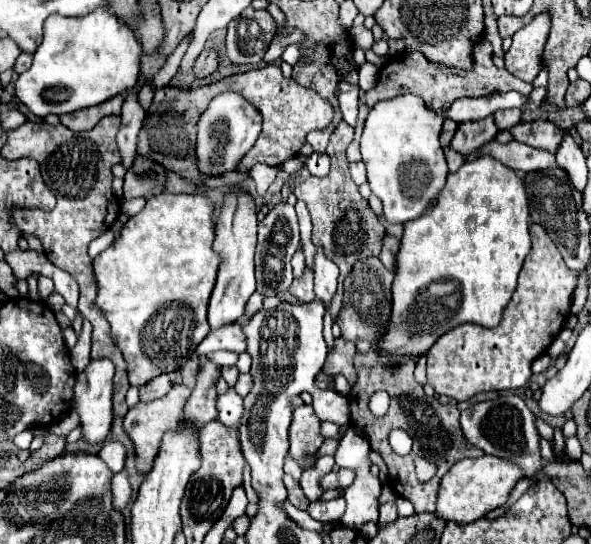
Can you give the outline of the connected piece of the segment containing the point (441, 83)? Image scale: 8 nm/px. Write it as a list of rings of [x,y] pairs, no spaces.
[[[482,39],[474,45],[472,61],[474,61],[472,69],[456,69],[456,67],[446,67],[442,63],[432,63],[432,61],[424,59],[424,55],[418,53],[418,51],[400,53],[394,59],[388,59],[386,65],[380,69],[376,87],[360,95],[360,113],[358,113],[358,121],[356,121],[356,127],[354,127],[354,141],[348,145],[348,159],[350,161],[360,161],[360,145],[358,143],[360,143],[360,135],[362,135],[362,123],[364,123],[368,111],[374,107],[374,103],[378,103],[382,99],[392,99],[396,95],[412,93],[412,95],[422,97],[428,103],[428,107],[432,107],[434,111],[444,111],[458,97],[484,97],[484,95],[492,95],[492,93],[498,93],[498,91],[518,91],[522,95],[528,95],[532,91],[530,83],[512,77],[508,71],[498,69],[494,65],[492,45],[486,39]]]

